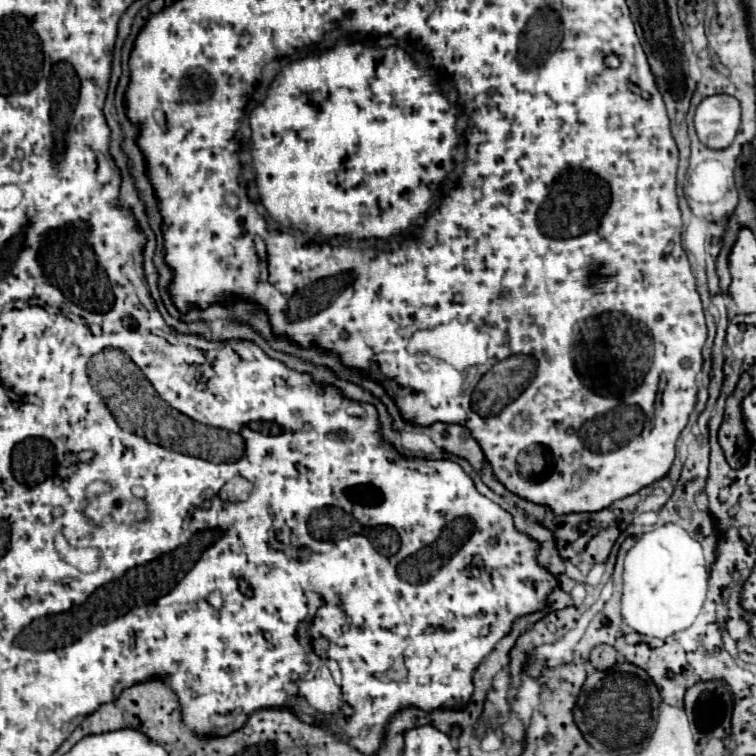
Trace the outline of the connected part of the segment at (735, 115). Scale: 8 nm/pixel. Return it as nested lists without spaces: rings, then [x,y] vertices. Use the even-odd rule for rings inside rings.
[[[707,96],[695,112],[695,130],[709,148],[727,148],[741,124],[741,108],[733,96]]]

